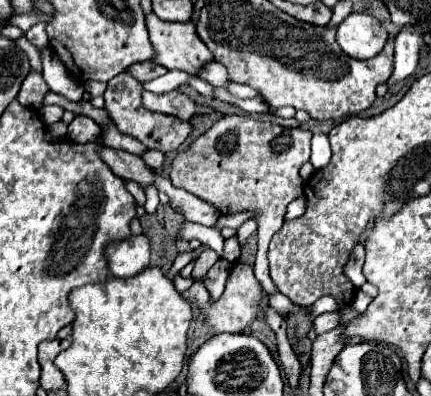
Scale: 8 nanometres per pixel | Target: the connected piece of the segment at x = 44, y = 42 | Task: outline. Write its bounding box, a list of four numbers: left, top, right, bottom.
[26,23,48,49]

